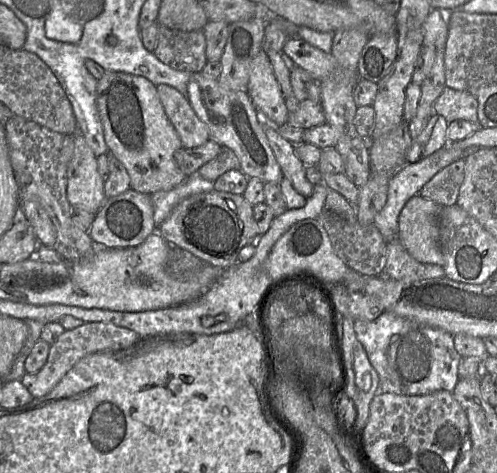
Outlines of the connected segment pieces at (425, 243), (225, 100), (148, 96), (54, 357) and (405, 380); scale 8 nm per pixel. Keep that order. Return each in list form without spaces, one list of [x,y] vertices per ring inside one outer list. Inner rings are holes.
[[[419,194],[413,196],[399,215],[397,238],[417,261],[444,267],[438,227],[441,210],[435,201]]]
[[[201,71],[193,73],[189,80],[187,99],[197,117],[207,125],[210,139],[236,154],[243,174],[248,178],[258,178],[262,183],[280,183],[284,175],[262,127],[268,122],[257,111],[246,91],[224,88],[218,79],[207,78]]]
[[[106,72],[97,83],[97,107],[104,130],[109,153],[113,154],[126,168],[133,190],[152,195],[175,188],[186,177],[176,165],[174,154],[182,148],[181,140],[168,120],[156,86],[147,78],[123,72]]]
[[[85,322],[75,329],[65,330],[50,345],[45,365],[36,373],[25,373],[21,378],[21,382],[34,398],[40,398],[48,394],[83,357],[97,352],[121,351],[133,346],[140,339],[141,337],[135,331],[126,327],[117,326],[113,323]]]
[[[384,311],[372,321],[354,321],[354,330],[381,378],[379,392],[425,395],[439,390],[454,391],[460,379],[458,369],[462,356],[455,349],[450,333],[389,311]]]

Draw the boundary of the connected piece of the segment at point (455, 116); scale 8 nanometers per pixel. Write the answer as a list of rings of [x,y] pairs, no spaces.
[[[445,87],[433,104],[433,112],[443,116],[449,123],[455,120],[478,122],[478,101],[466,92]]]

